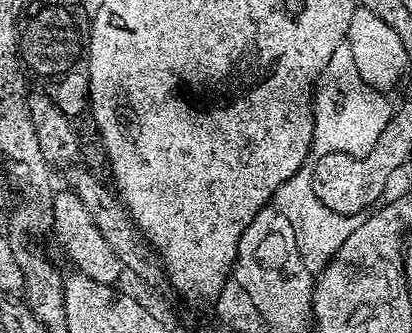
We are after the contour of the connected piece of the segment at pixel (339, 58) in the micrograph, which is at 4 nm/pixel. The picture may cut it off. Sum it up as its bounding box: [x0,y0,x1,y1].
[312,42,392,157]

